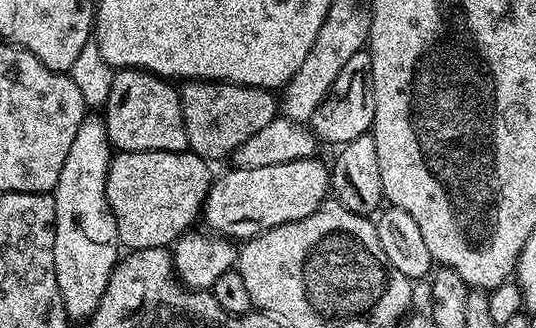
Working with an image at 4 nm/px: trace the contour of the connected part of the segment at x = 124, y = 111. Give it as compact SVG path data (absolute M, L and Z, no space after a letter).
M120 69L109 87L105 106L107 134L112 146L125 153L173 151L187 149L185 119L179 89L168 78L158 77L144 69Z

